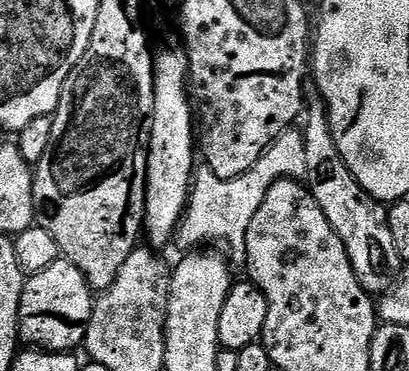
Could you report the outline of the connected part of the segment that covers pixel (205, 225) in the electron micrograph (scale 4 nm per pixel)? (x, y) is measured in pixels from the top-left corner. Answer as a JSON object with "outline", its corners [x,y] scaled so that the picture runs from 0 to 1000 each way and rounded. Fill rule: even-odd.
{"outline":[[[707,345],[689,353],[677,372],[655,394],[643,420],[601,464],[579,480],[535,480],[523,474],[523,464],[506,453],[489,453],[477,461],[469,482],[469,507],[460,526],[460,553],[450,561],[450,582],[440,590],[435,612],[435,652],[450,668],[489,668],[501,658],[528,658],[518,652],[550,652],[557,663],[570,663],[579,679],[594,677],[601,625],[611,615],[611,593],[631,561],[641,561],[641,539],[650,518],[675,493],[677,480],[731,482],[743,469],[743,445],[748,442],[748,399],[743,396],[743,353],[733,345]]]}

